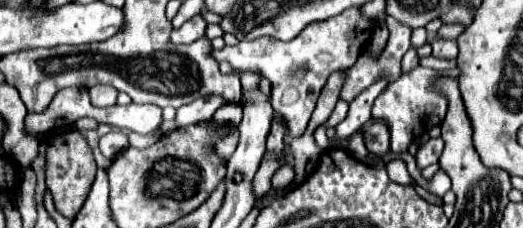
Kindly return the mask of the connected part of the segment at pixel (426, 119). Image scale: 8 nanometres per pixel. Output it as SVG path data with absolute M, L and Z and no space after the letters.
M417 66L409 74L401 74L397 84L389 84L389 88L385 88L375 98L371 114L377 120L385 120L387 128L391 132L391 138L399 140L399 142L391 142L391 150L395 154L407 152L409 144L417 136L425 134L427 130L431 130L437 124L441 124L445 118L445 100L441 100L441 96L437 96L437 92L429 92L429 76L433 76L433 70Z

